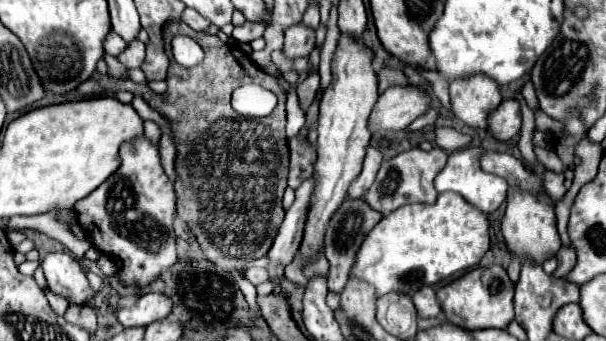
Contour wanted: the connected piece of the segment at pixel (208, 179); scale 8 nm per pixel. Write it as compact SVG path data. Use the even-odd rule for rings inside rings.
M169 21L169 25L165 25L163 37L167 37L167 53L171 53L171 39L175 35L189 35L195 39L203 47L205 59L197 67L181 67L171 57L167 73L169 87L163 95L153 93L147 89L147 85L101 75L99 71L83 81L77 91L83 97L103 97L115 95L117 91L133 91L167 119L169 129L173 129L177 147L177 215L187 223L193 235L197 235L205 257L215 267L231 267L243 273L245 263L251 263L269 253L275 233L285 217L281 207L289 171L285 93L281 91L277 79L257 67L241 49L231 47L205 31L193 31L183 21ZM243 83L259 83L261 87L273 91L279 99L273 113L263 119L263 127L261 123L247 121L231 109L231 93L237 89L237 85Z

